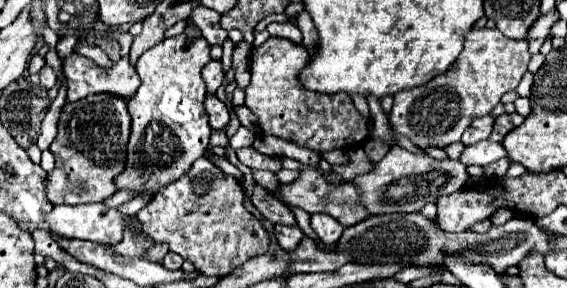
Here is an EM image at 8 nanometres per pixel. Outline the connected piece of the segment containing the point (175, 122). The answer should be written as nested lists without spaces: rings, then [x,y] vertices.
[[[187,33],[167,37],[139,57],[135,69],[141,85],[133,99],[129,99],[131,135],[125,169],[113,181],[117,189],[135,191],[135,197],[155,197],[165,185],[189,173],[191,165],[205,155],[211,127],[203,105],[207,91],[201,69],[209,61],[209,43],[203,37],[191,39]]]

